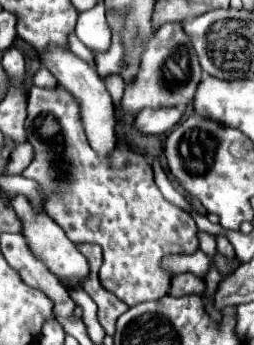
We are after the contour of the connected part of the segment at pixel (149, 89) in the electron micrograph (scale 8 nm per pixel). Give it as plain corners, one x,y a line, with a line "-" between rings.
168,23
164,27
158,29
158,33
148,41
146,51
142,53
140,59
140,69
138,75
134,75
134,79
126,85
122,101
120,101
120,109
118,109
118,117
116,119
116,141
124,141
124,147
132,153
144,155
144,157
160,157
162,155
162,139
156,135
144,135
142,131
138,131
138,127
134,127
134,119
138,115
138,111
142,111
144,107
150,109
160,109
160,107
186,107
188,103
192,103
194,93
198,83
202,81
202,69
196,57
196,51
188,39
188,35
182,31
180,23

